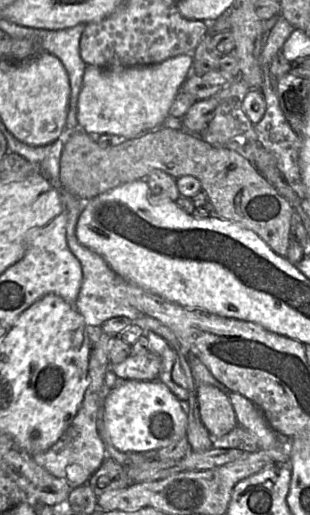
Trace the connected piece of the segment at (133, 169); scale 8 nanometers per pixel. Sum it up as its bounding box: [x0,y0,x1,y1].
[59,126,293,257]

